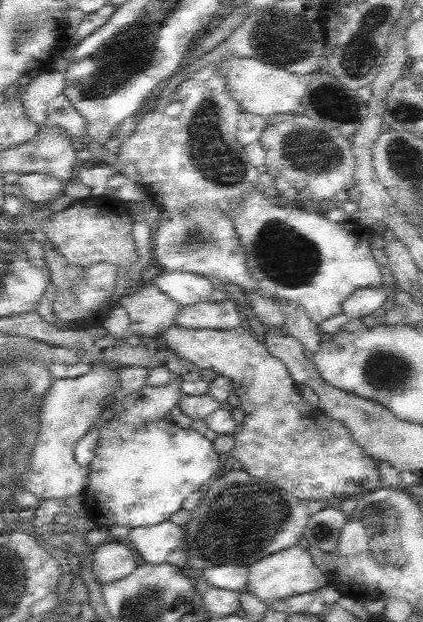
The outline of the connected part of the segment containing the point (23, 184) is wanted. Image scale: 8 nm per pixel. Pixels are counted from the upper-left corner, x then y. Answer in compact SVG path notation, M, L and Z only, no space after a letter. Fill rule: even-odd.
M32 173L20 175L16 181L16 191L22 195L22 199L30 199L34 203L52 203L64 195L64 185L50 173Z

